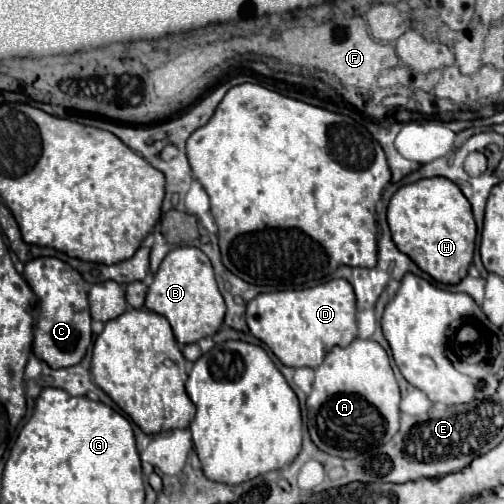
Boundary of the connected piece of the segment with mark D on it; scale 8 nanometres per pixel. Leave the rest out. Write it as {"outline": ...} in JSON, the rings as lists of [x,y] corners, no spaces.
{"outline":[[[330,280],[314,288],[260,294],[248,302],[246,324],[284,366],[318,368],[324,354],[334,346],[348,346],[358,336],[354,290],[346,280]]]}

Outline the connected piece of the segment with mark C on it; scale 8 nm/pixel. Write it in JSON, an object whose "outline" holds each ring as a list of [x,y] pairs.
{"outline":[[[58,258],[30,260],[24,268],[24,280],[40,300],[40,318],[34,326],[32,354],[54,370],[80,364],[92,344],[92,318],[88,308],[90,284],[70,264]]]}

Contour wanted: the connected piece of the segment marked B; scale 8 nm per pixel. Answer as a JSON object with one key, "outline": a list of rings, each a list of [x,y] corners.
{"outline":[[[180,246],[162,260],[160,270],[154,274],[154,282],[148,288],[144,308],[170,322],[180,346],[214,336],[222,328],[226,314],[226,304],[218,290],[212,264],[206,254],[194,246]]]}

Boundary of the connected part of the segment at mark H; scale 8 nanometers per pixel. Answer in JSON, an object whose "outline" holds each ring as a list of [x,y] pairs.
{"outline":[[[426,178],[402,186],[388,204],[392,240],[416,266],[442,284],[458,284],[472,264],[476,224],[470,202],[458,186],[446,178]]]}

